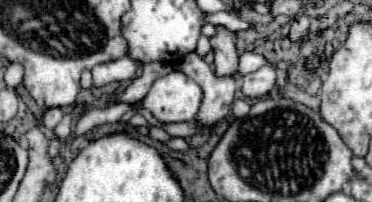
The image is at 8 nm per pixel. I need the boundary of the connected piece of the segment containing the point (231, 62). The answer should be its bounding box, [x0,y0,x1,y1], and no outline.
[210,28,238,76]

